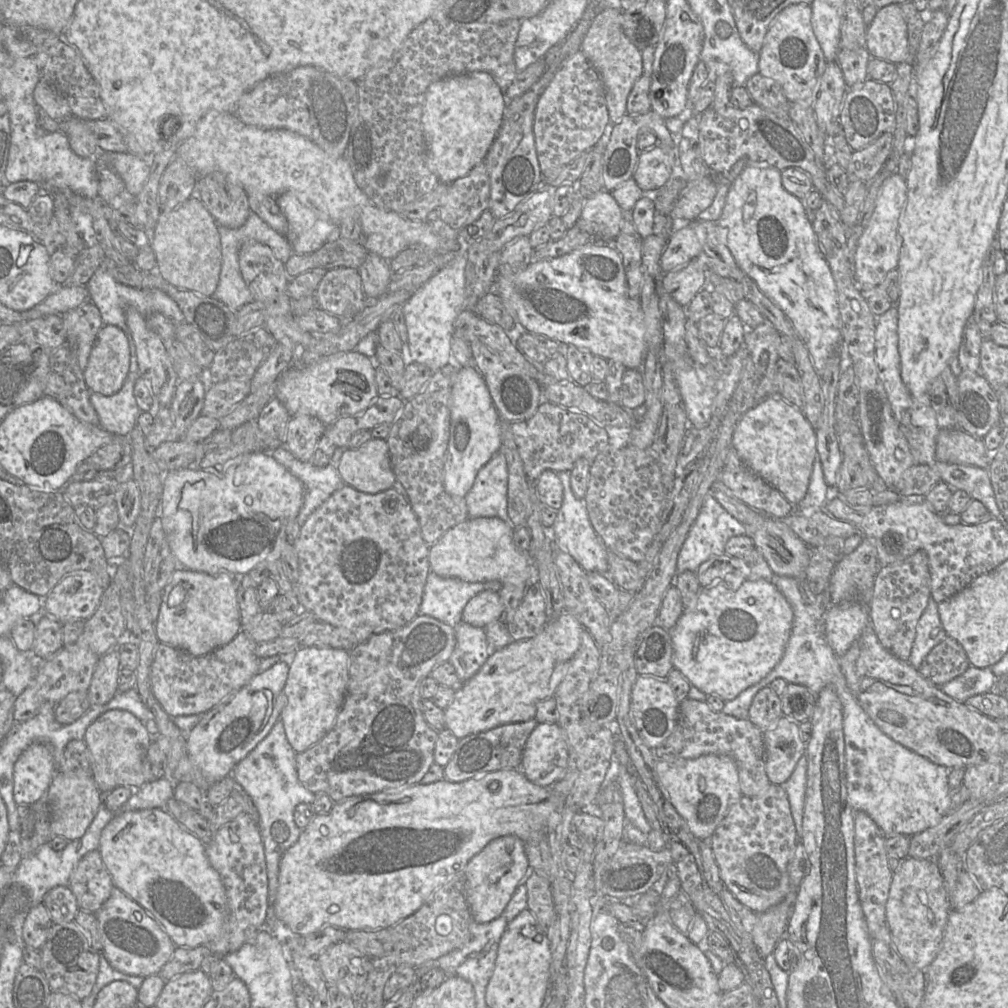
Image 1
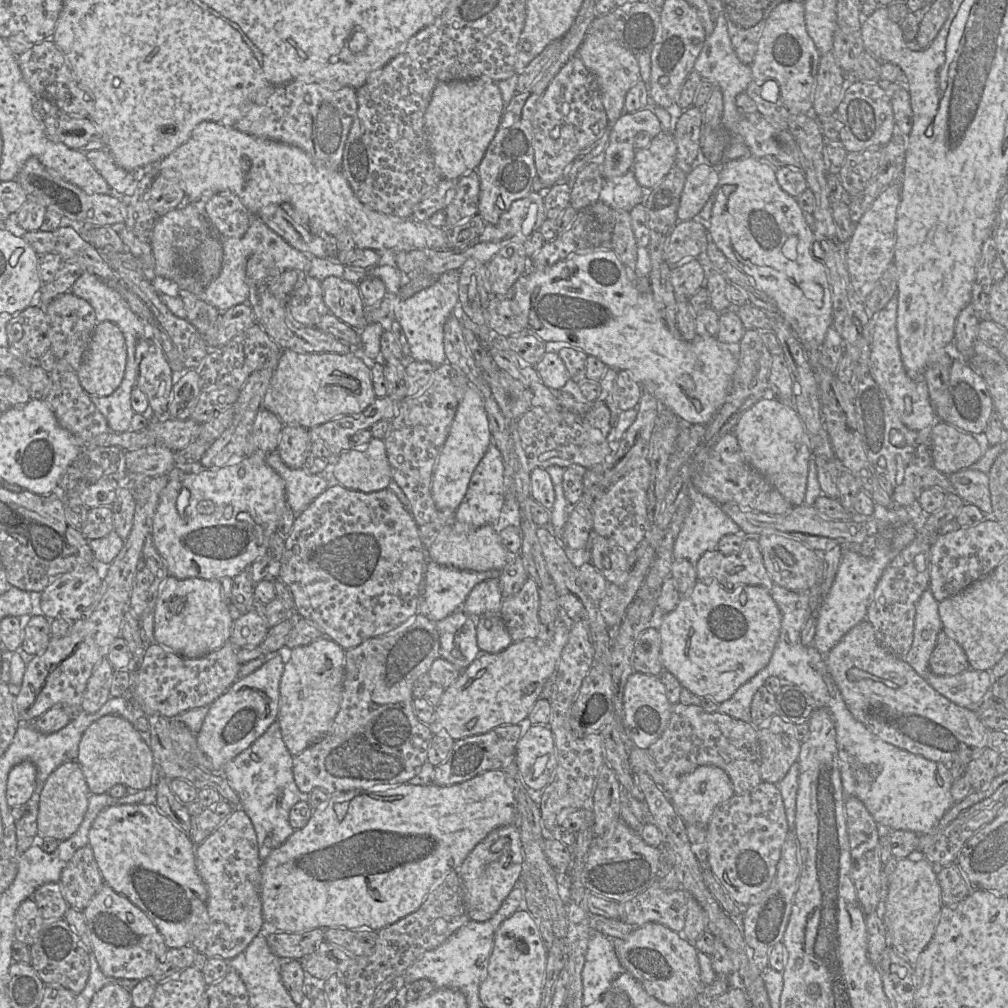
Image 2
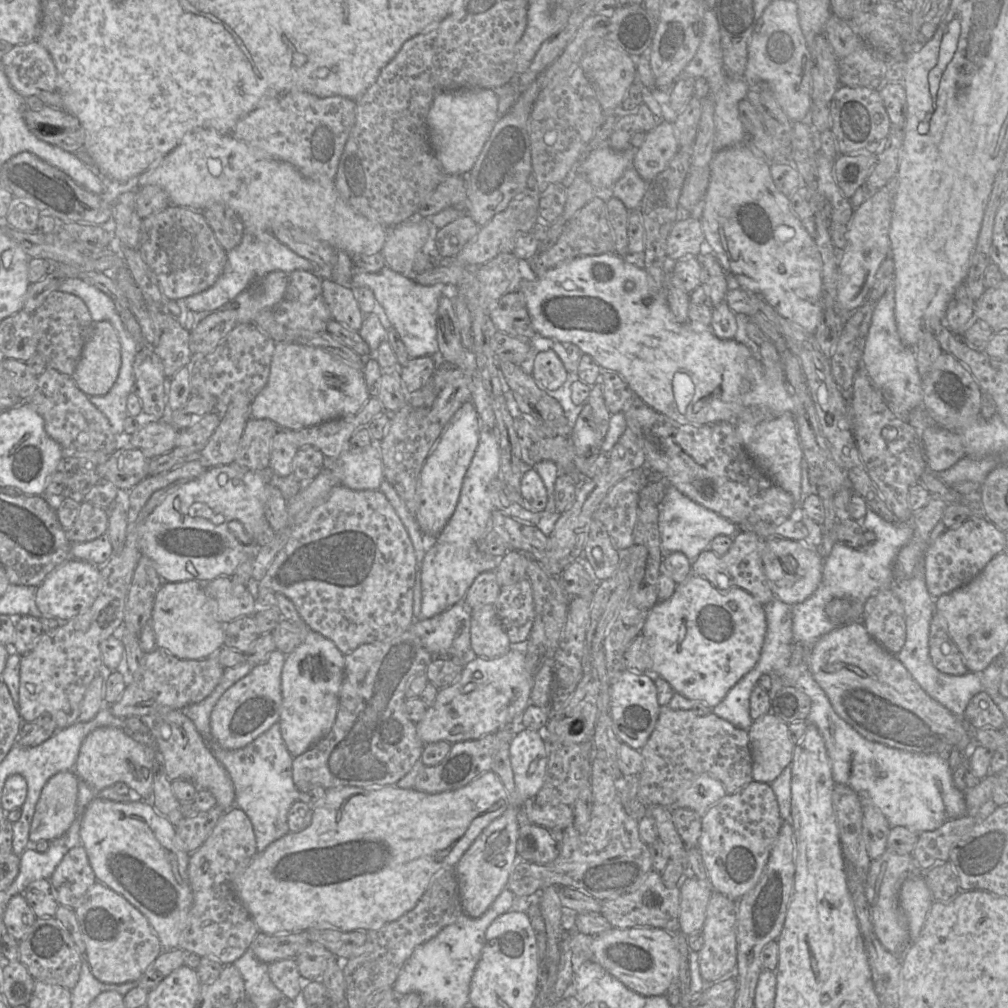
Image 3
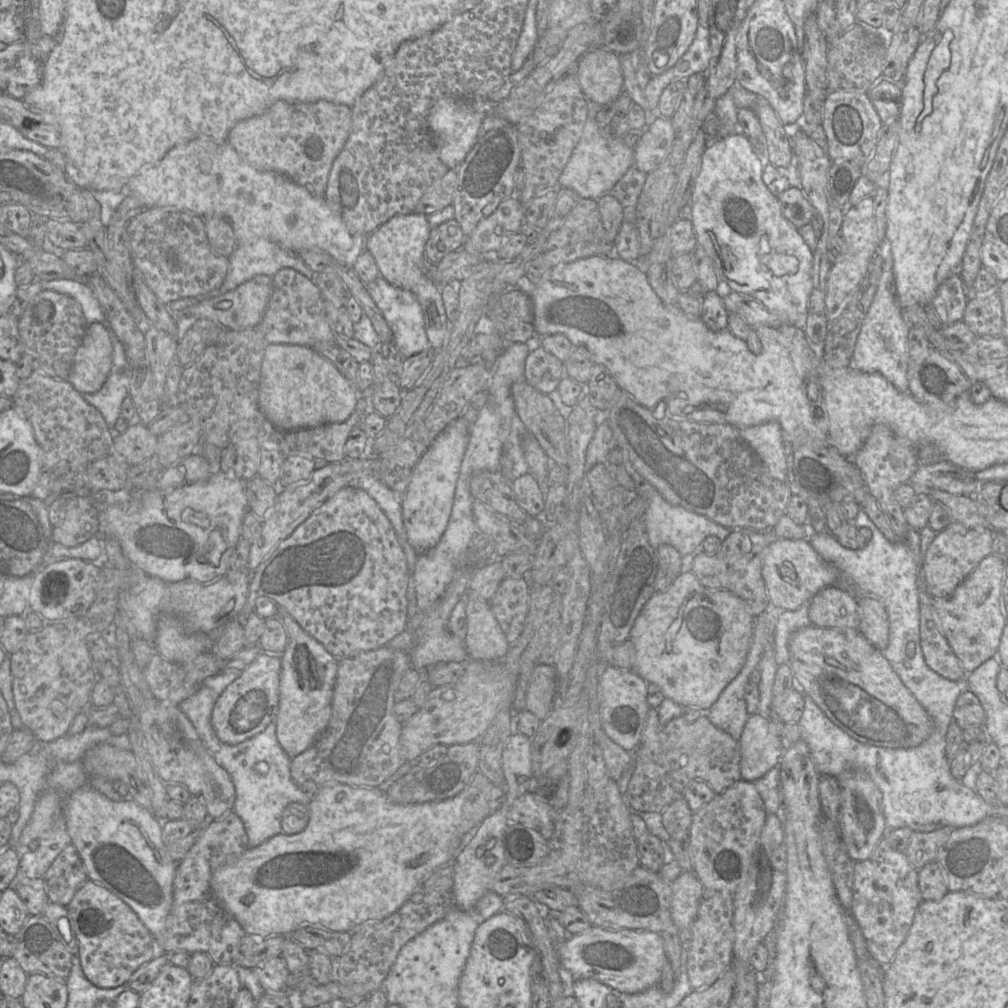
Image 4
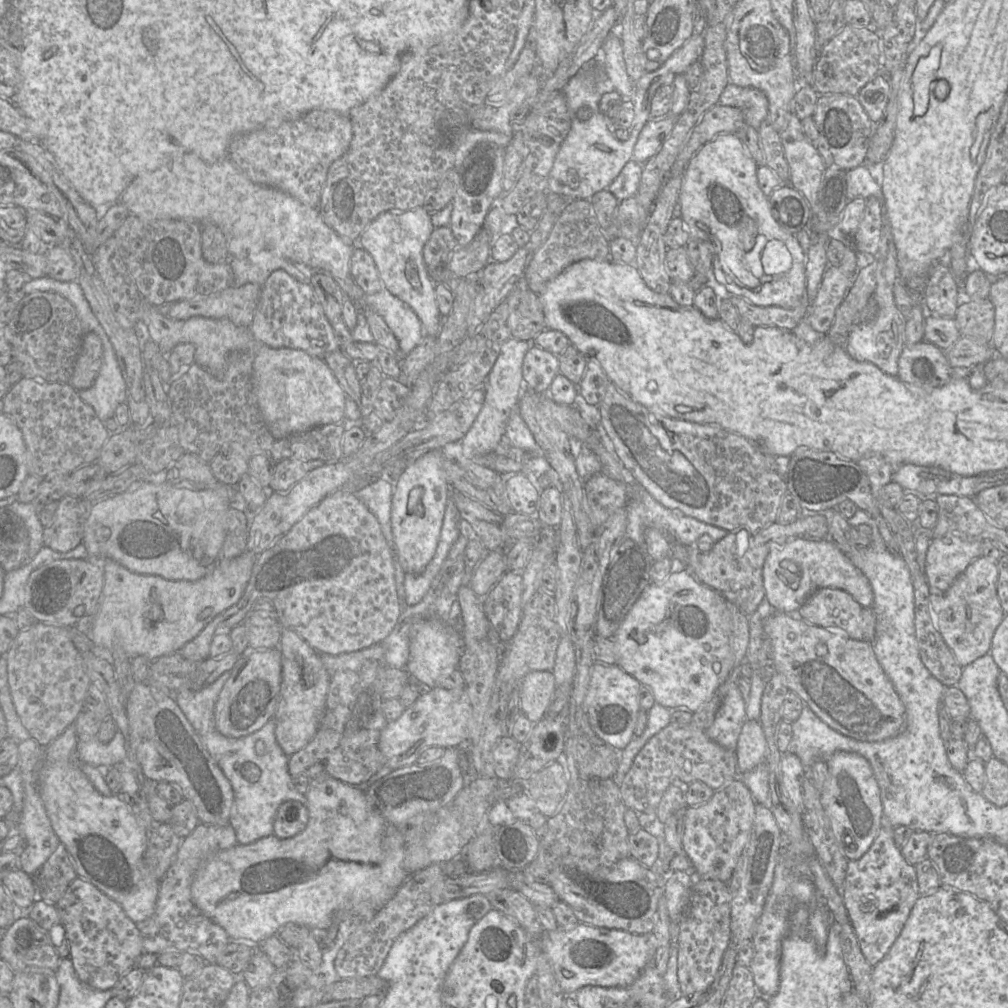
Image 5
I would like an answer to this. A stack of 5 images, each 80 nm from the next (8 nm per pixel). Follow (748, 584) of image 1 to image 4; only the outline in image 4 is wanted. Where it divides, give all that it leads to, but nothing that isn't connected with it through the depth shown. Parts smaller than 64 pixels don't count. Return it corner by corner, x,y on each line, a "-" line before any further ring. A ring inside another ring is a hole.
691,571
680,573
666,592
655,592
652,595
634,622
628,639
633,643
636,654
633,671
647,682
658,685
665,698
670,698
681,706
708,710
716,702
725,687
738,675
745,664
752,642
754,620
755,618
749,612
746,604
734,593
727,590
706,588

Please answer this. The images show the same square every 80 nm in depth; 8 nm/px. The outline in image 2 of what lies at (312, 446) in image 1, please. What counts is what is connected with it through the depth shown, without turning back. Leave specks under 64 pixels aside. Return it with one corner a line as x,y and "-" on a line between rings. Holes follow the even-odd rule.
284,425
276,450
287,467
301,469
308,457
311,443
309,429

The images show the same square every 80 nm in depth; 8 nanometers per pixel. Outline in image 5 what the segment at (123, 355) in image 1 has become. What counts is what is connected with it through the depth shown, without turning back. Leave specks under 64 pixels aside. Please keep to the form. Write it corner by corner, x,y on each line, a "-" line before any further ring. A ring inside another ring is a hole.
93,332
84,334
69,385
77,391
91,387
98,375
102,359
101,339

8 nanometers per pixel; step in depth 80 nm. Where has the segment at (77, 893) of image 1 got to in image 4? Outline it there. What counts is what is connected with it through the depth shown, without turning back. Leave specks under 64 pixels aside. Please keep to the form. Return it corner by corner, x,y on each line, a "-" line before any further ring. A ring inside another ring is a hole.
67,845
43,876
49,902
67,906
88,879
76,847

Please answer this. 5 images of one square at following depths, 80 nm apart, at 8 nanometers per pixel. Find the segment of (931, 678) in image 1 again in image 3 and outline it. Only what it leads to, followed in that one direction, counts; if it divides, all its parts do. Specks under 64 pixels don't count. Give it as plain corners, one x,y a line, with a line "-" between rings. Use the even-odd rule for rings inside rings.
934,614
929,631
929,653
933,666
942,673
962,675
968,670
941,615

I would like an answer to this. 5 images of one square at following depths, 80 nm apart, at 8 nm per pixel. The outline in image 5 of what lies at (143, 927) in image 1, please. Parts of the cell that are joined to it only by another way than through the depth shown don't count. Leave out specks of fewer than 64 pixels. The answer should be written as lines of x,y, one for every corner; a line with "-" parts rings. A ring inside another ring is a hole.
74,879
55,904
59,923
64,927
70,946
69,957
82,982
96,990
111,990
144,953
142,936
114,900
85,879

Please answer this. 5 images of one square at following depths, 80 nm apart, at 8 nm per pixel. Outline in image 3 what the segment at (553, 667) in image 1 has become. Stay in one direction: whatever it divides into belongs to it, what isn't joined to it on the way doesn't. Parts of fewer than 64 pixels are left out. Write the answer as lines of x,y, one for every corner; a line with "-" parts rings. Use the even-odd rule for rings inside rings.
510,642
509,651
497,658
474,657
464,665
460,677
453,684
439,689
433,705
427,708
424,717
416,723
419,738
425,745
439,741
454,744
478,739
509,726
530,704
534,673
528,669
528,657
522,643

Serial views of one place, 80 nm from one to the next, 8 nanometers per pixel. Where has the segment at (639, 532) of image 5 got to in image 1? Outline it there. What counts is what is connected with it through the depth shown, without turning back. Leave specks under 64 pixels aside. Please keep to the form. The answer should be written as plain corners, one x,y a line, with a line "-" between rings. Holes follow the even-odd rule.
708,494
678,554
676,576
684,571
696,573
698,567
709,558
725,554
725,544
731,537
745,533
747,530
744,525
732,517
713,495

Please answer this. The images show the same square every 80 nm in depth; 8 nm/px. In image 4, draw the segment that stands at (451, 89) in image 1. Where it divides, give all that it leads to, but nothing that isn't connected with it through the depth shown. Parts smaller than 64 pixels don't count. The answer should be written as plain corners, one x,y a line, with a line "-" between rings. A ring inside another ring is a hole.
444,97
431,107
427,116
427,125
437,154
449,169
455,169
459,166
476,144
482,122
490,111
489,104
494,103
497,102
467,101

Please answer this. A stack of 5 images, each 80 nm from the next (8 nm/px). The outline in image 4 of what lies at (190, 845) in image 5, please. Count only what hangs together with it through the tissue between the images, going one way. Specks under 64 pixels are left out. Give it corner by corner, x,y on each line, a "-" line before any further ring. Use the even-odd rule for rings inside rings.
233,810
221,818
209,820
196,842
177,865
173,903
158,951
202,952
206,953
215,965
232,964
239,943
247,934
238,921
215,899
210,881
219,867
236,860
248,848
249,841
244,824

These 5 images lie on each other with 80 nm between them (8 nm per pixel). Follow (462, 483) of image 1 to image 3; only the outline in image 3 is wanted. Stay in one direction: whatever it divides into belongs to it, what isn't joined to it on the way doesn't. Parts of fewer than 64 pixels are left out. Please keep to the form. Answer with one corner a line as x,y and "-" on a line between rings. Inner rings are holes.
469,400
456,412
430,449
417,484
418,510
415,514
428,540
435,539
442,532
456,509
464,476
478,446
481,428
476,408

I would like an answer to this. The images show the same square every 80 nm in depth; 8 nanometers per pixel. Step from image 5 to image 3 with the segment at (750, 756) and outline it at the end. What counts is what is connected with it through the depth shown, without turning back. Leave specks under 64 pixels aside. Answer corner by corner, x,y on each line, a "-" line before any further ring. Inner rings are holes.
768,713
752,721
748,729
753,781
770,784
791,763
795,745
789,737
788,724
776,715

